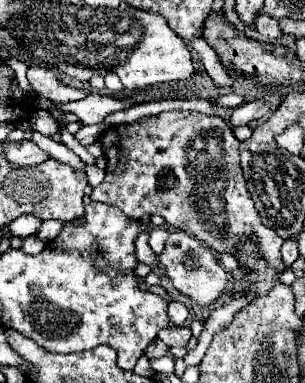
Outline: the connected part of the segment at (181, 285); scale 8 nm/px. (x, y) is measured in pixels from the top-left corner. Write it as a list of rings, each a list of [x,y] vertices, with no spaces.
[[[172,232],[168,236],[162,254],[158,254],[158,262],[160,262],[160,270],[172,280],[174,288],[202,306],[216,302],[220,298],[222,290],[226,290],[228,272],[218,262],[216,252],[212,248],[206,248],[204,242],[192,238],[184,232]]]

